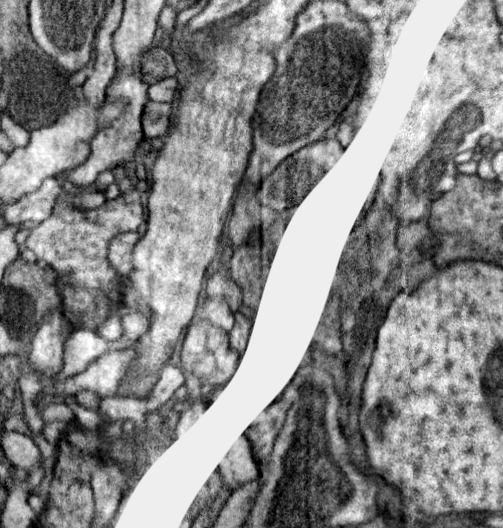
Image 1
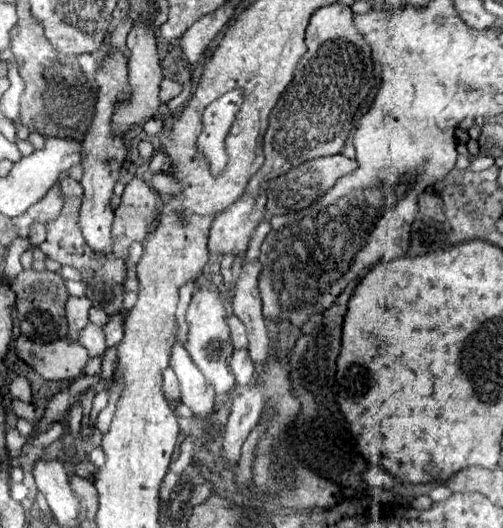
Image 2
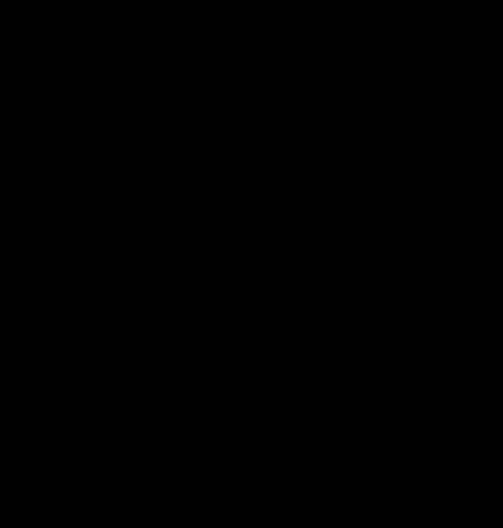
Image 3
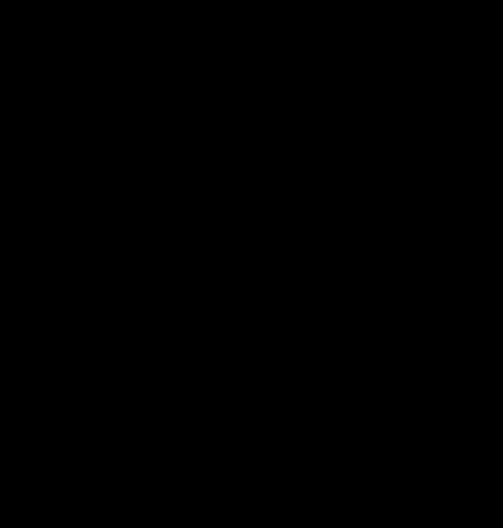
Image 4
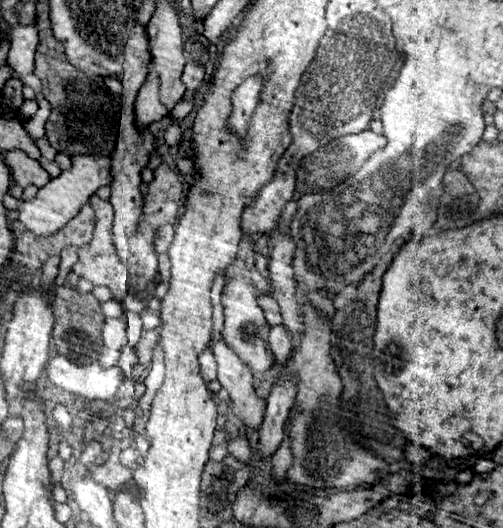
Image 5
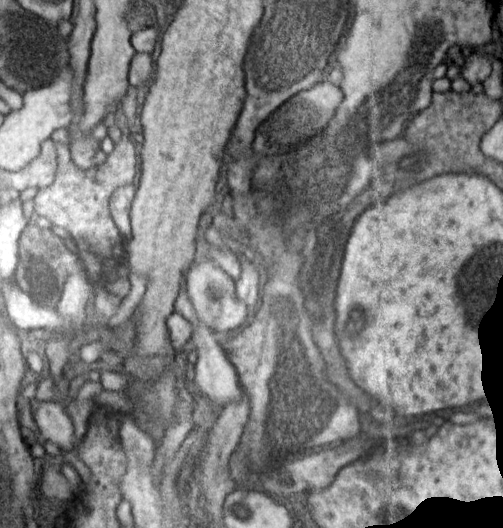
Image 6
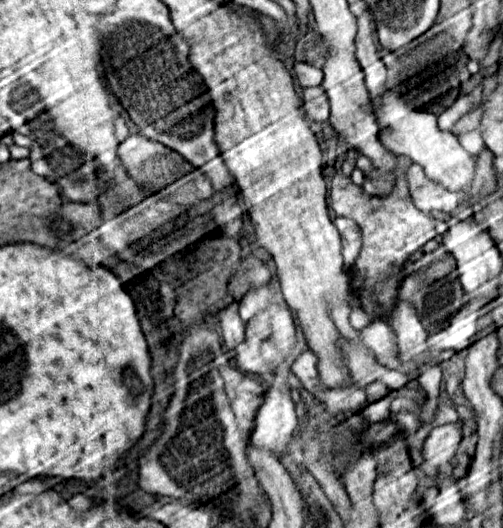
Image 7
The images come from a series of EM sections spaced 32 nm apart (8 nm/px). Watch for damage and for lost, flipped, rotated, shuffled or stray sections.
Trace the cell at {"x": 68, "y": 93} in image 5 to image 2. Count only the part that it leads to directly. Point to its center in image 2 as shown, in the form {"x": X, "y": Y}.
{"x": 59, "y": 100}

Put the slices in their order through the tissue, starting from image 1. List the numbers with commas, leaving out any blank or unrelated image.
1, 7, 6, 5, 2

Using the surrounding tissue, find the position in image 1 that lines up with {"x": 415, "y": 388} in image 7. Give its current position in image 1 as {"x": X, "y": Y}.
{"x": 45, "y": 395}

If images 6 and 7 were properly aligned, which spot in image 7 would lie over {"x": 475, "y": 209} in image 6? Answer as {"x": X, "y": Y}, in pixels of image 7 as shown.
{"x": 0, "y": 279}

